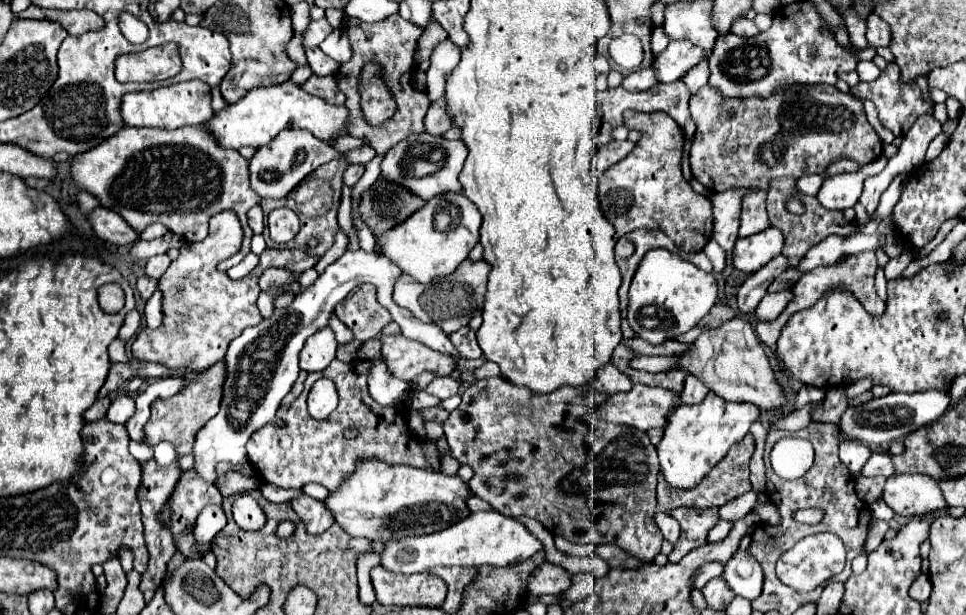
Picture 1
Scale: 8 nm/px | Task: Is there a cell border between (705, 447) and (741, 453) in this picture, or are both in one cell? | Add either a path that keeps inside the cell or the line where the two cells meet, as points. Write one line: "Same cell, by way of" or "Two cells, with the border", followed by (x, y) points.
Two cells, with the border (696, 486), (714, 470), (715, 465), (719, 464), (719, 461), (730, 451), (730, 448), (749, 432)

